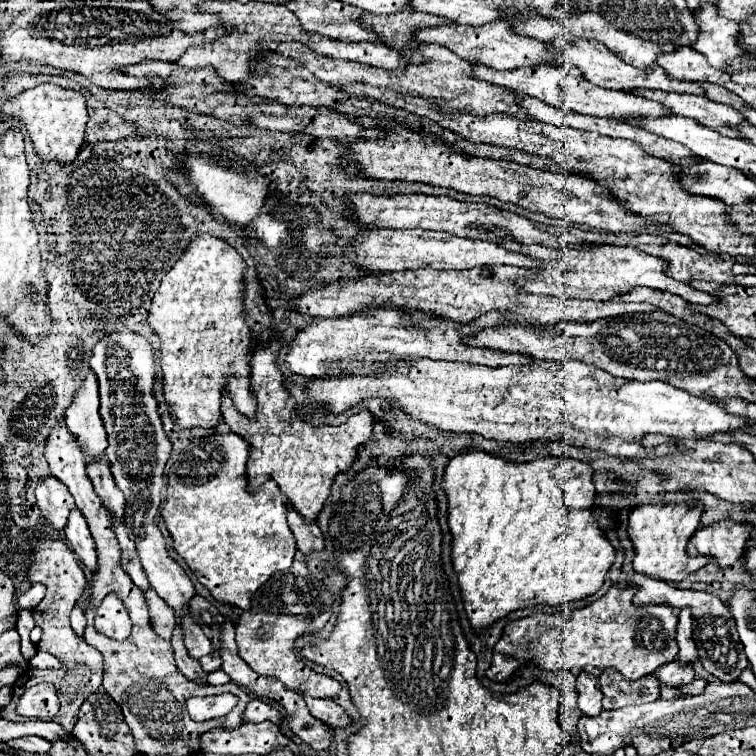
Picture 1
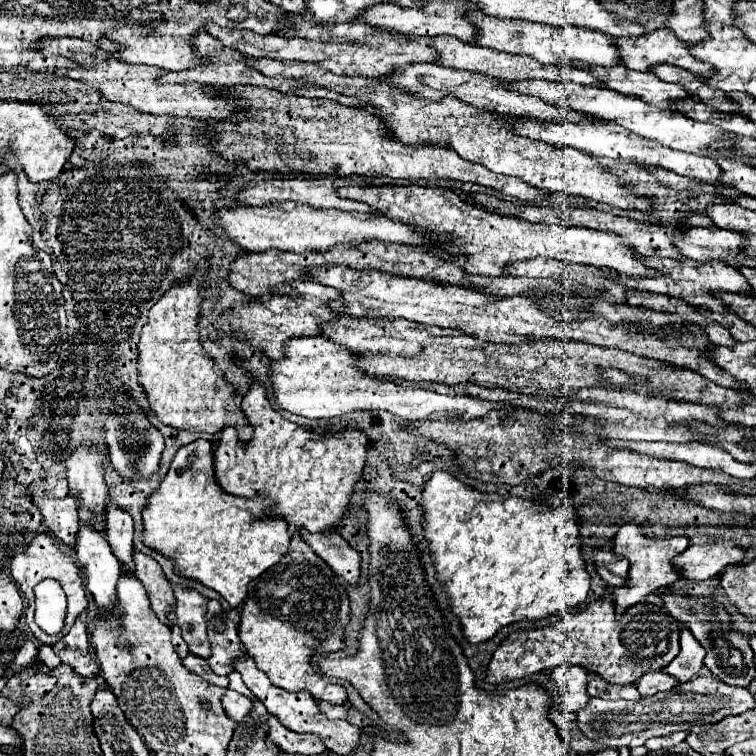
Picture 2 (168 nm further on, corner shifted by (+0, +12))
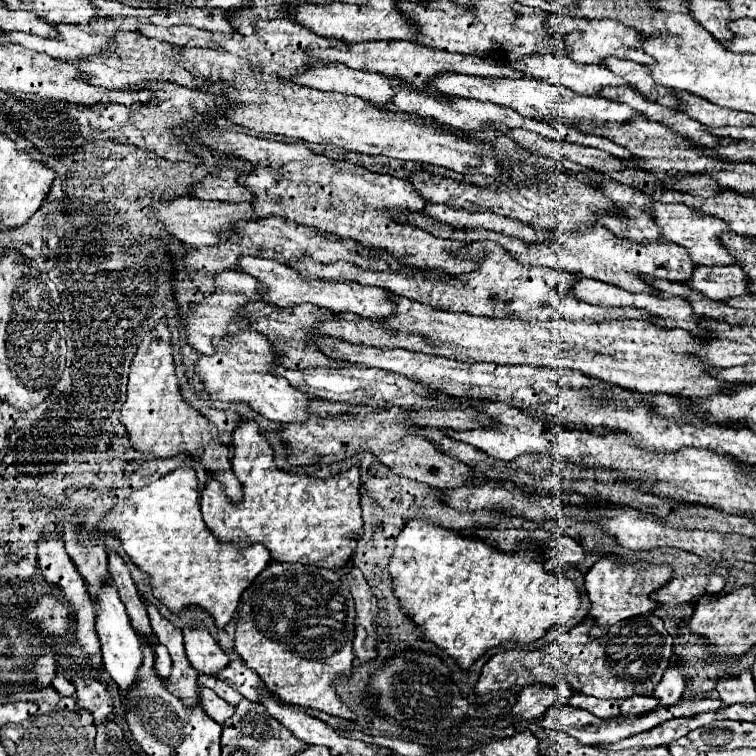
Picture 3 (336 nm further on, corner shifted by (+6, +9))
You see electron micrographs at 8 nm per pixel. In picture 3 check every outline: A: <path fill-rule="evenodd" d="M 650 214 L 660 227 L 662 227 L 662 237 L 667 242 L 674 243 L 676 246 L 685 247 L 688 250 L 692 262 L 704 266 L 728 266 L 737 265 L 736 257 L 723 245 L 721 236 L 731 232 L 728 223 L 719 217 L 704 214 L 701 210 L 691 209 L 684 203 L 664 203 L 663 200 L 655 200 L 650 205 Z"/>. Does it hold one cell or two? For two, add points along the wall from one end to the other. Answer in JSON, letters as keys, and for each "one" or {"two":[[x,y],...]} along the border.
{"A":"one"}

